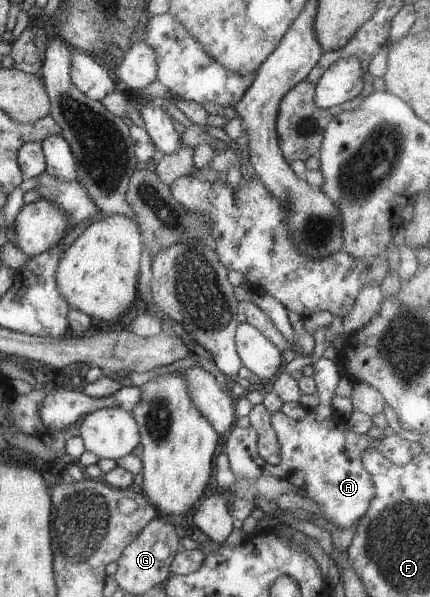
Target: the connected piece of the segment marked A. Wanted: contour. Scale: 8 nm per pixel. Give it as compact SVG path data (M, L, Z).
M321 357L311 364L311 368L313 368L311 378L315 384L315 394L319 396L319 404L315 408L307 409L300 420L287 418L279 411L270 414L271 427L279 442L277 464L239 464L239 450L237 450L239 426L235 426L231 432L227 433L227 439L220 452L227 456L229 470L235 476L235 480L239 476L243 480L261 478L261 476L273 476L286 480L293 472L301 471L304 475L302 486L305 490L304 498L312 502L313 511L325 521L326 525L345 530L363 515L369 507L369 502L375 496L369 474L361 466L361 452L371 448L371 450L377 450L392 464L405 465L412 458L409 451L410 442L401 439L395 433L375 440L349 430L346 420L336 416L330 405L330 401L335 396L337 378L341 378L338 374L338 366L331 360Z

